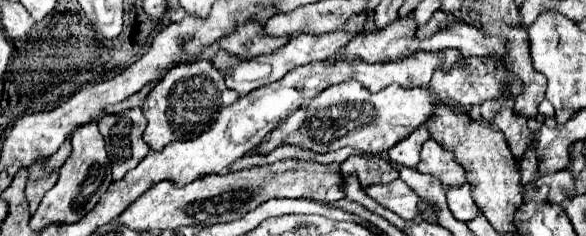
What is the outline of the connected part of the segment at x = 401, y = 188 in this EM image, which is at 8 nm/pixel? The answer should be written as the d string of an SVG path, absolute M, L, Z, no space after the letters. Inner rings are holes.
M401 178L389 184L363 186L363 190L367 196L371 196L375 202L401 216L403 220L419 220L419 196Z

